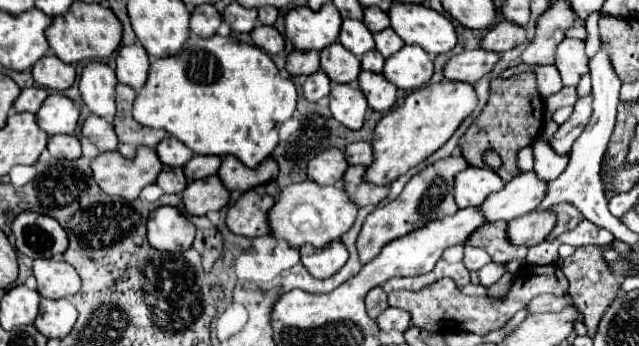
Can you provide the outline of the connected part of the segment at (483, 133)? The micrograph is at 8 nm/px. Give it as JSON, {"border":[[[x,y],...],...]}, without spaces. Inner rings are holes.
{"border":[[[523,72],[521,76],[513,76],[509,80],[505,78],[493,78],[491,80],[491,96],[487,106],[481,110],[479,120],[469,126],[469,130],[461,136],[459,148],[467,162],[471,166],[487,166],[483,160],[483,154],[489,150],[495,150],[503,164],[501,168],[495,168],[495,172],[505,180],[513,180],[521,170],[517,170],[517,154],[521,148],[529,146],[531,140],[539,136],[543,128],[543,98],[537,90],[537,78],[533,72]]]}

